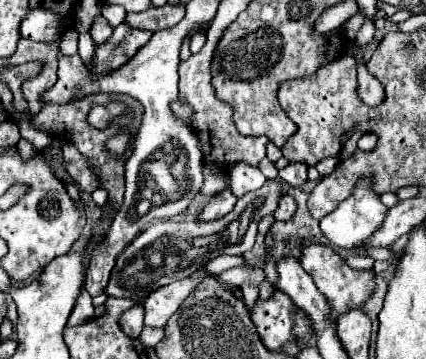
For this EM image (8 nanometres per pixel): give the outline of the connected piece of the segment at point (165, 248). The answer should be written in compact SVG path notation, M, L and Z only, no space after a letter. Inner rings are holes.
M267 180L259 190L247 192L237 200L235 208L215 222L199 224L199 222L157 222L141 232L119 256L117 264L111 270L109 284L105 286L105 294L111 298L141 298L145 300L155 288L165 282L173 282L177 278L191 276L195 270L205 266L209 260L221 254L245 254L253 248L257 236L257 222L273 214L277 202L281 198L281 188L275 180ZM229 224L237 224L237 232L229 230Z

